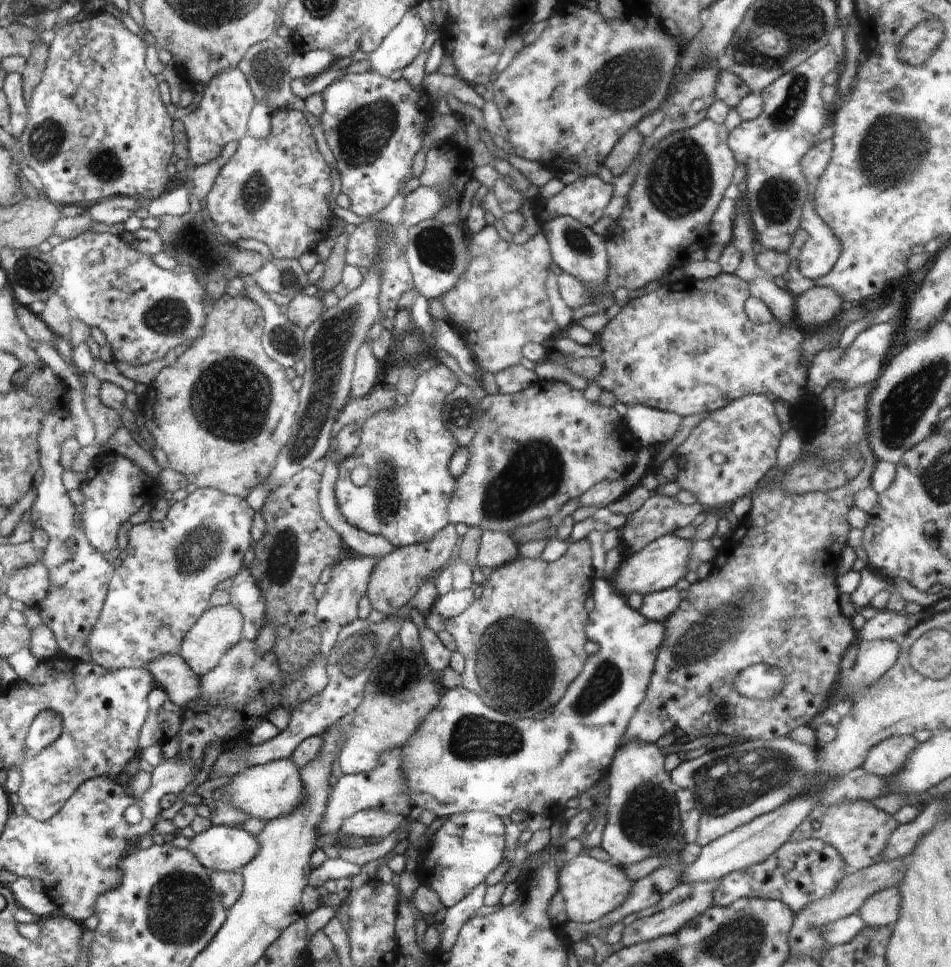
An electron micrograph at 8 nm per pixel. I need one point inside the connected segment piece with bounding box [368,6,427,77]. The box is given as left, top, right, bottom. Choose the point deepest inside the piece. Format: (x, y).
(404, 42)

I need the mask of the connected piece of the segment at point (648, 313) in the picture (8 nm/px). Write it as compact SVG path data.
M684 278L630 300L597 336L603 347L598 358L603 370L594 380L595 384L612 392L626 406L639 403L680 418L712 413L739 397L762 395L763 392L770 392L790 405L798 403L810 367L810 362L801 356L799 350L804 331L796 324L782 325L776 320L767 324L752 322L744 309L748 298L749 291L744 282L740 282L740 288L730 288L726 294L718 294L701 292L694 280Z

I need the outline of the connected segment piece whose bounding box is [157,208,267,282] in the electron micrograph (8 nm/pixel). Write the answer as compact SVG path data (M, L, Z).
M205 208L195 215L186 212L184 215L163 215L158 235L164 244L164 251L172 255L178 264L185 270L195 269L196 272L205 273L208 281L230 281L240 275L254 275L266 262L266 257L258 252L238 248L227 239L223 239L214 227L212 220L206 215Z

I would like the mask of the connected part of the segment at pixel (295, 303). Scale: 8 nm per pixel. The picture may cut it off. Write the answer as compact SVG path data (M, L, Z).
M314 290L298 293L291 298L286 318L302 330L308 329L323 314L322 297Z

